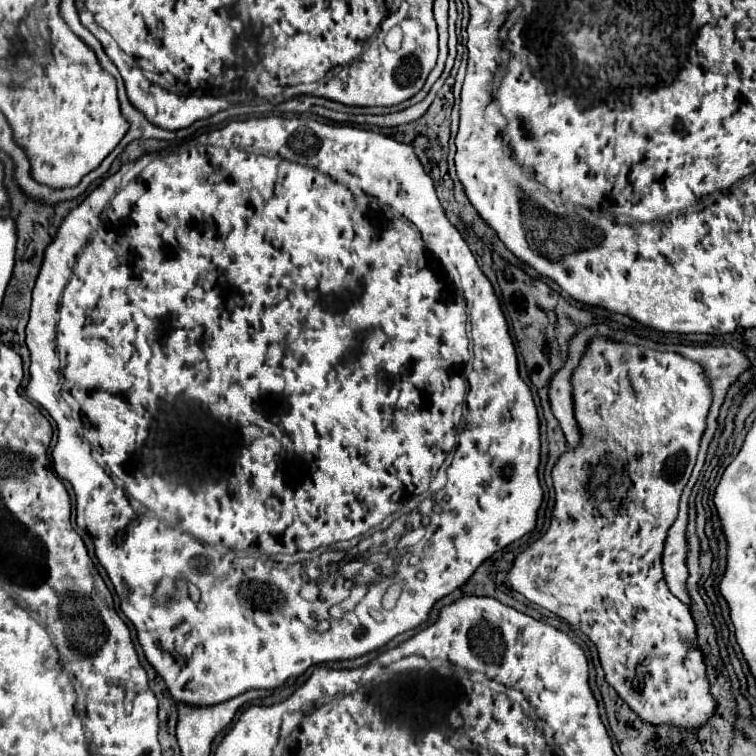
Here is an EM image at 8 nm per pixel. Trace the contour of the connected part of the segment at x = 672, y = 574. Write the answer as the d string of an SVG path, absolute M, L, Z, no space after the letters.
M686 485L680 507L678 507L678 517L674 525L668 531L668 537L664 541L664 551L662 551L662 571L664 571L664 581L668 589L682 599L686 605L690 605L690 597L686 595L686 577L688 569L684 565L686 561L686 523L688 523L688 495L690 495L690 485Z

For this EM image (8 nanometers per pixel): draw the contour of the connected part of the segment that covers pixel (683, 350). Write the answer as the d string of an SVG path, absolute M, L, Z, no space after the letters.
M678 345L676 347L680 355L698 361L710 381L712 389L712 405L706 417L706 427L714 429L716 427L716 417L718 409L724 403L724 395L728 385L738 377L740 371L748 367L748 359L744 353L740 353L734 347L688 347L688 345Z

